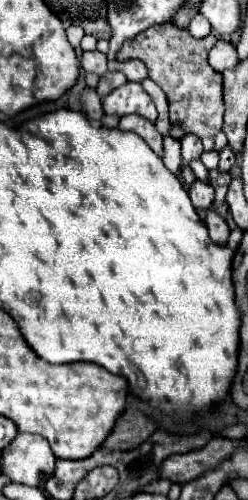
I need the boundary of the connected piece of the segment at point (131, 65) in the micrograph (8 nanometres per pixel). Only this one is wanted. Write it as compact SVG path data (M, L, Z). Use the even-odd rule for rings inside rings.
M125 60L125 62L113 62L113 70L119 70L127 76L127 80L133 80L133 82L141 82L145 76L147 76L147 70L143 66L141 60Z

